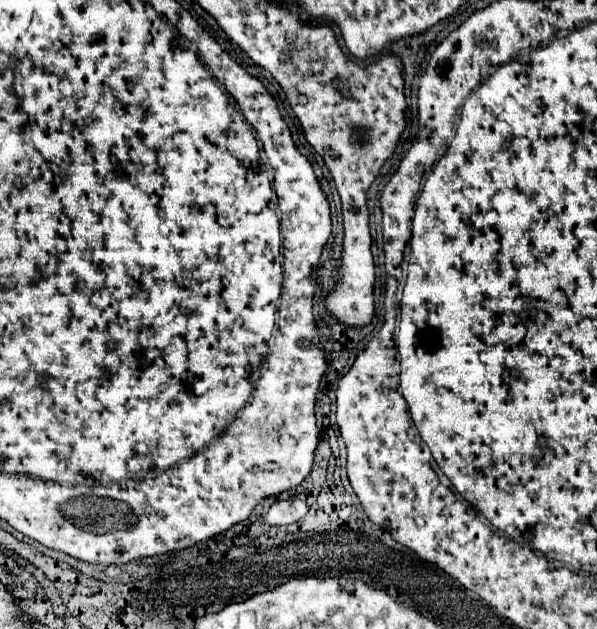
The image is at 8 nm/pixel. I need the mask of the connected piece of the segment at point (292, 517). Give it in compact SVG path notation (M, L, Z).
M290 499L290 501L276 501L272 507L262 515L262 519L268 525L290 525L298 519L302 519L308 513L308 505L300 499Z

